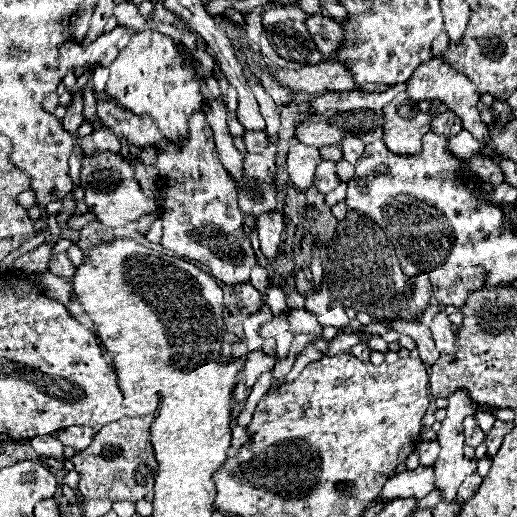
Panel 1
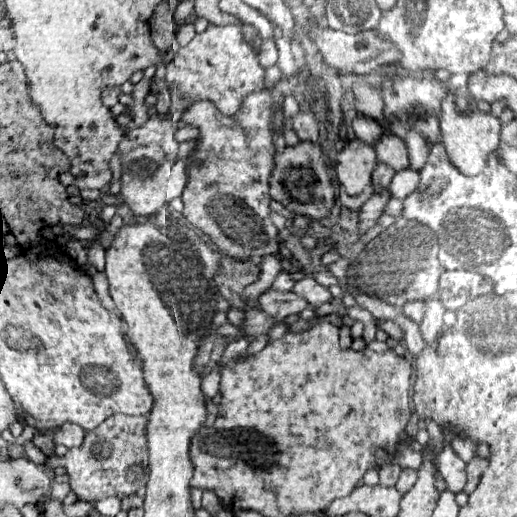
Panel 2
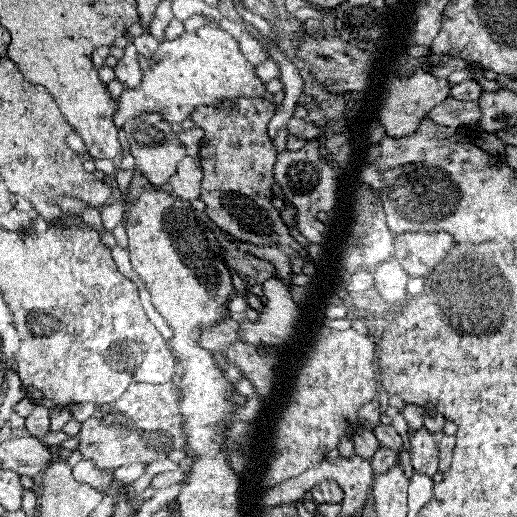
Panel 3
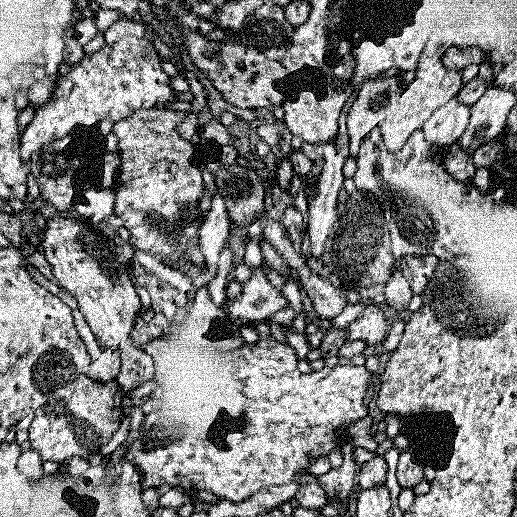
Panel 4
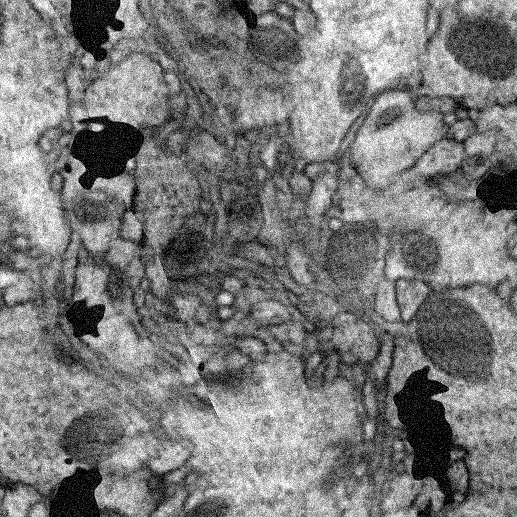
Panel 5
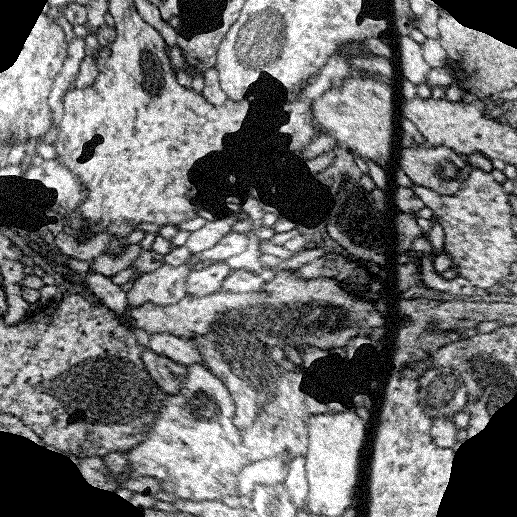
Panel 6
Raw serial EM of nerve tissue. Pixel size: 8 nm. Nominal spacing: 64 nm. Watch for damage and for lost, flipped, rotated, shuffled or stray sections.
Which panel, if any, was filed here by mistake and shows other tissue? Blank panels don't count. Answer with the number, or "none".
none

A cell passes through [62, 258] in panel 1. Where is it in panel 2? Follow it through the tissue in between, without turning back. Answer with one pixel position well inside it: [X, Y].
[97, 254]

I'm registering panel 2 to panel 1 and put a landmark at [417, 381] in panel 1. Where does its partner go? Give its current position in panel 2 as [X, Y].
[401, 383]

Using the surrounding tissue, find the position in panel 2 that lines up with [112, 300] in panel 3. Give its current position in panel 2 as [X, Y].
[88, 325]

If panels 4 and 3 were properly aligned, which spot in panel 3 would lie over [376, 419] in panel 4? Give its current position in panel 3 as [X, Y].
[381, 402]

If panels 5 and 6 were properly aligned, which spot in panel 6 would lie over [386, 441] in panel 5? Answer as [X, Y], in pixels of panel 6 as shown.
[60, 274]

